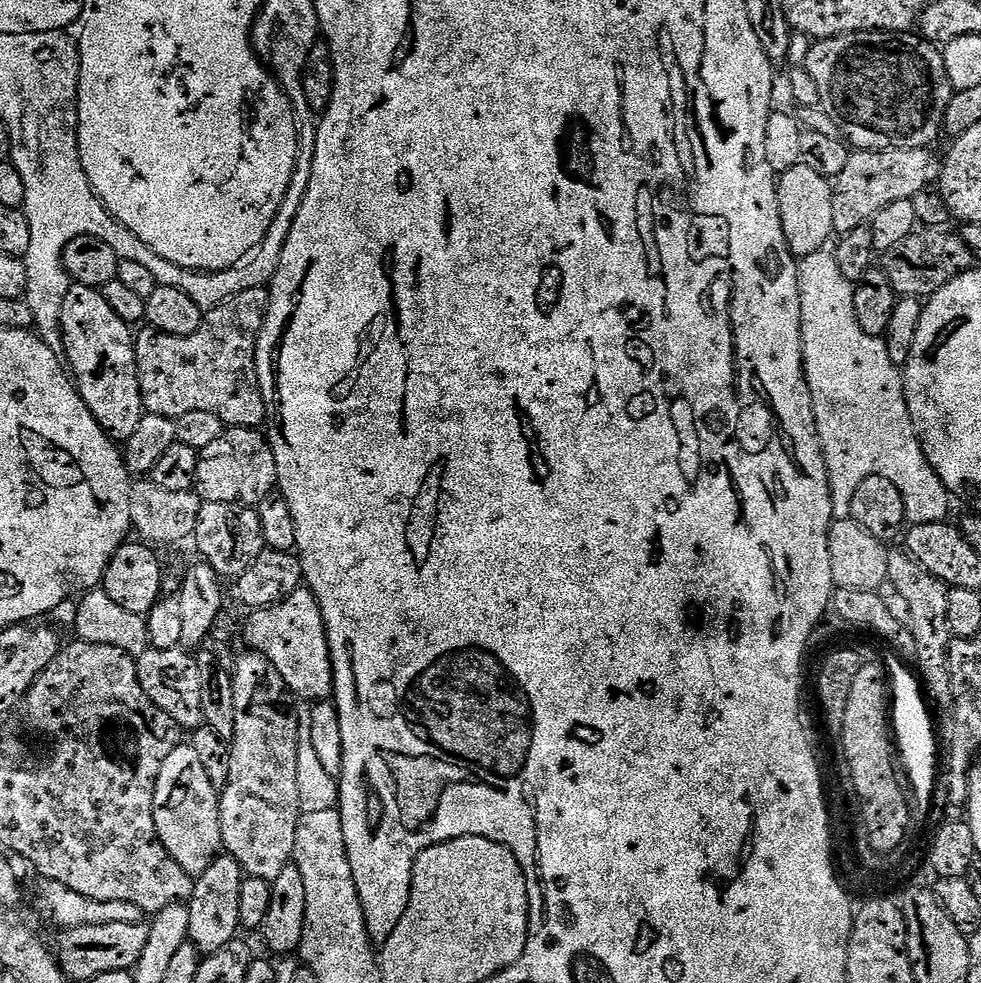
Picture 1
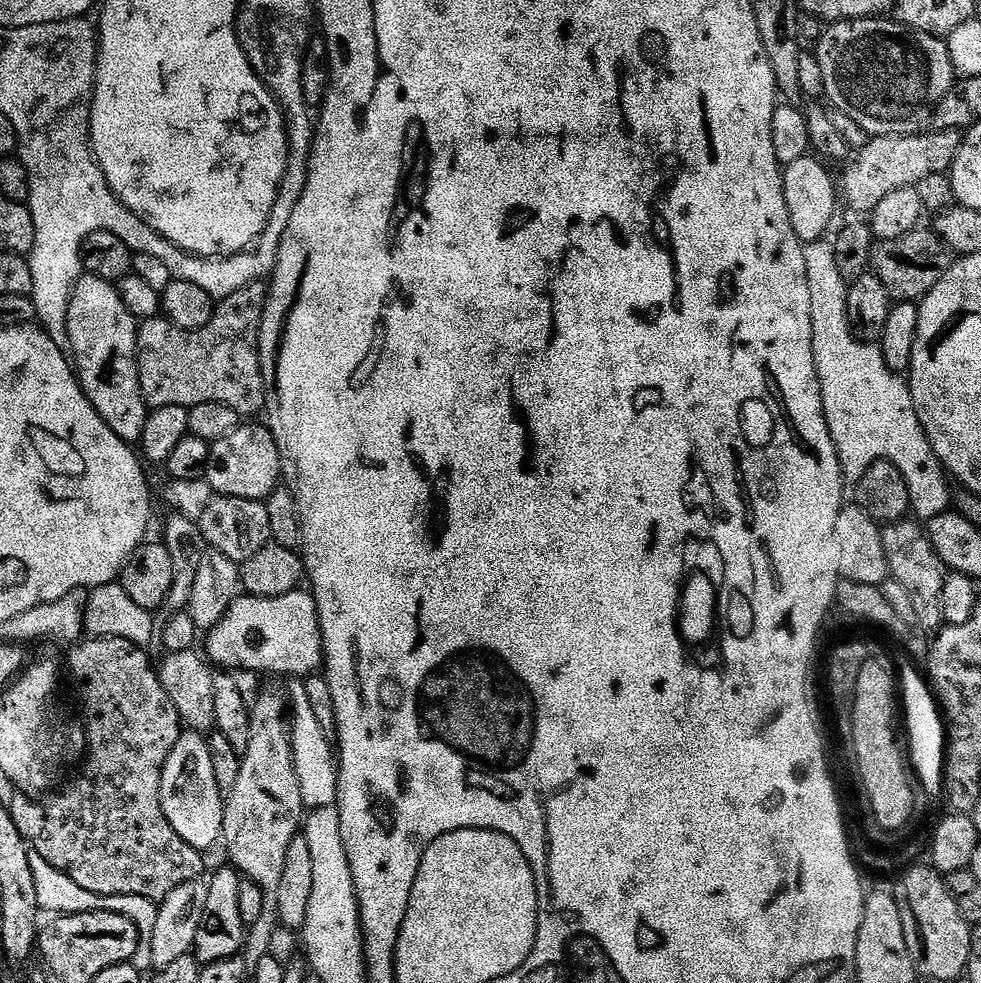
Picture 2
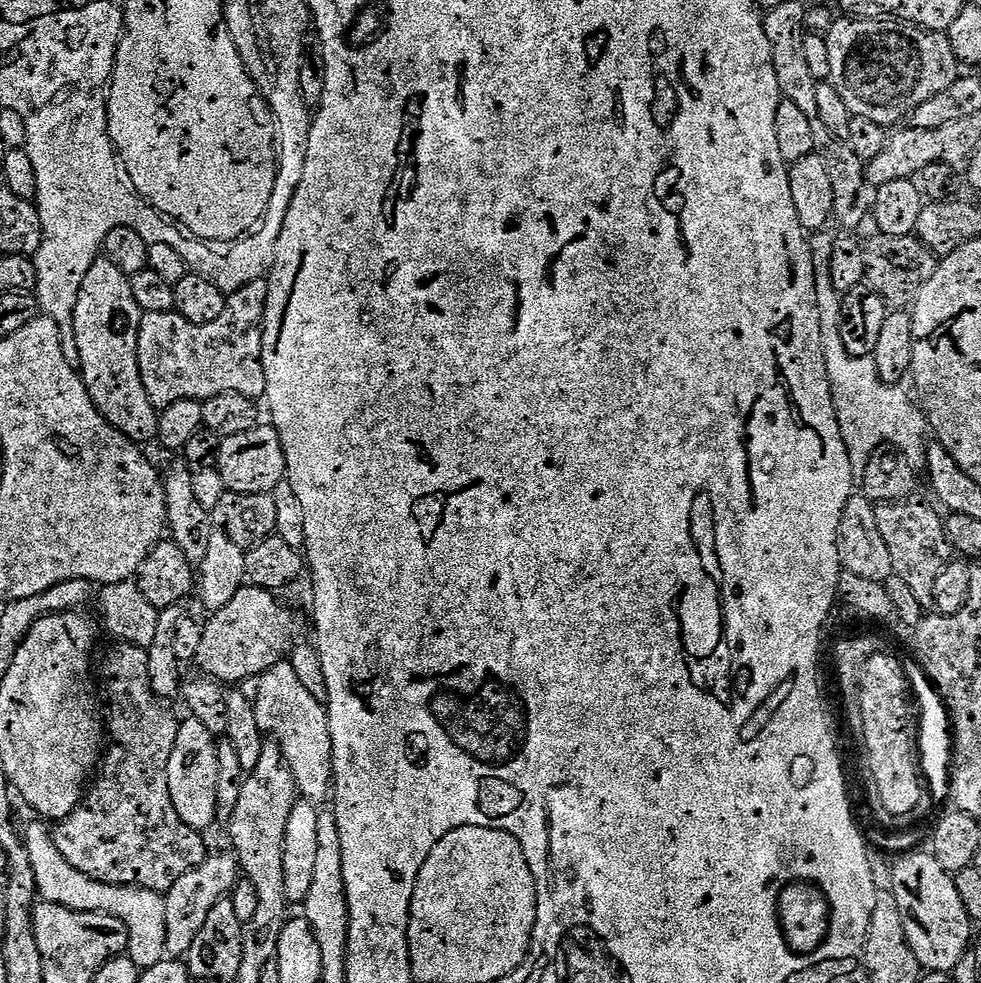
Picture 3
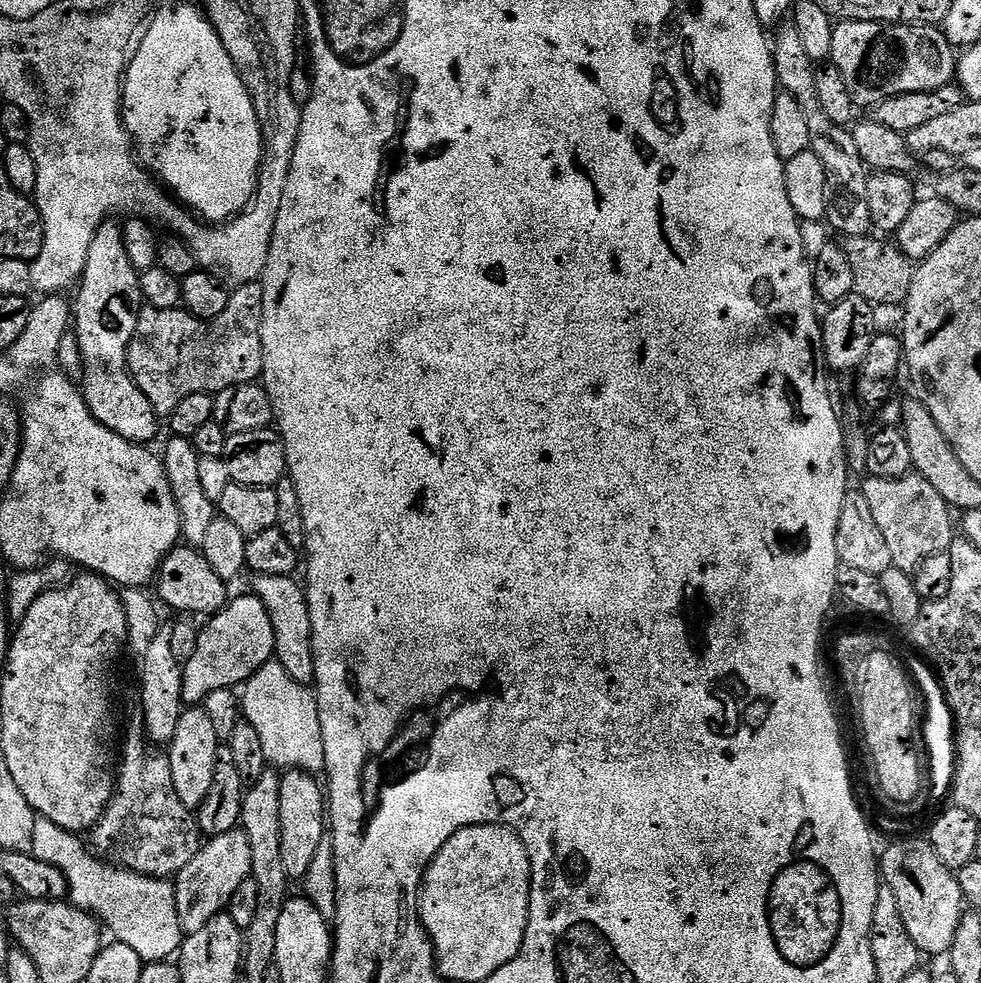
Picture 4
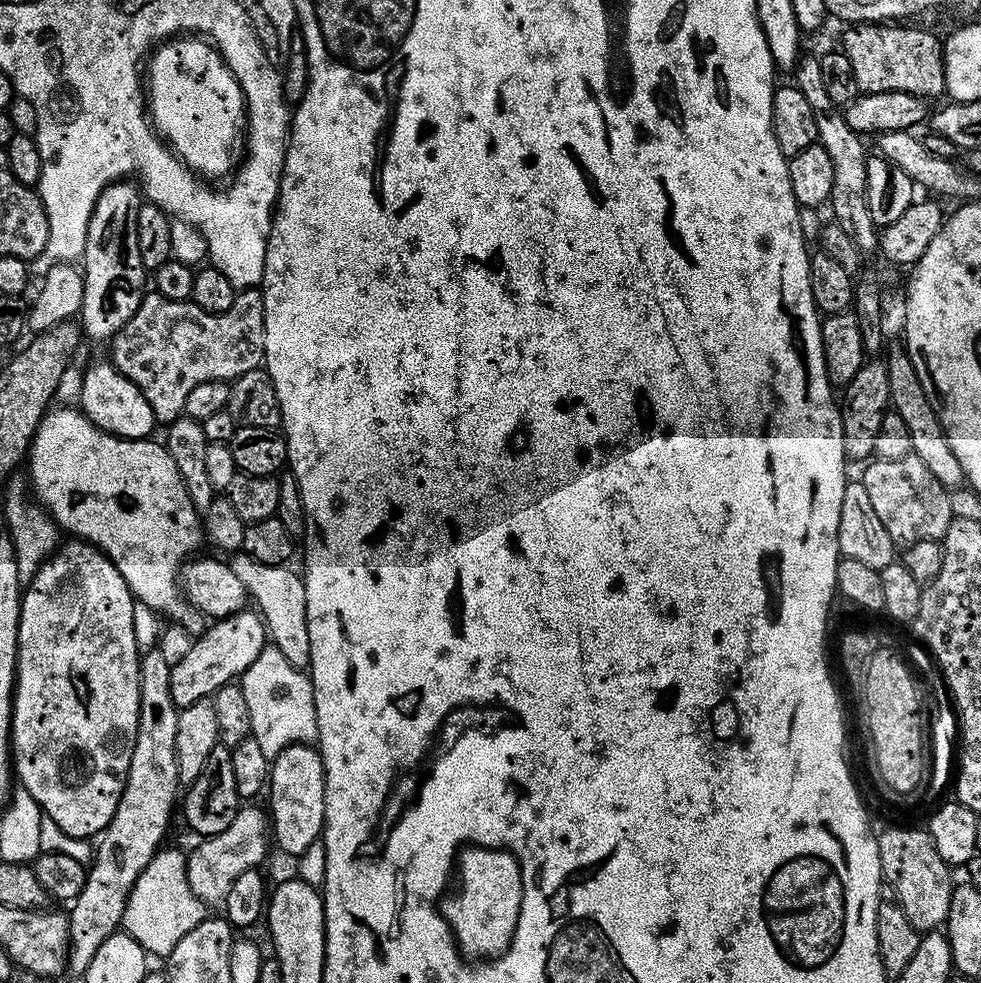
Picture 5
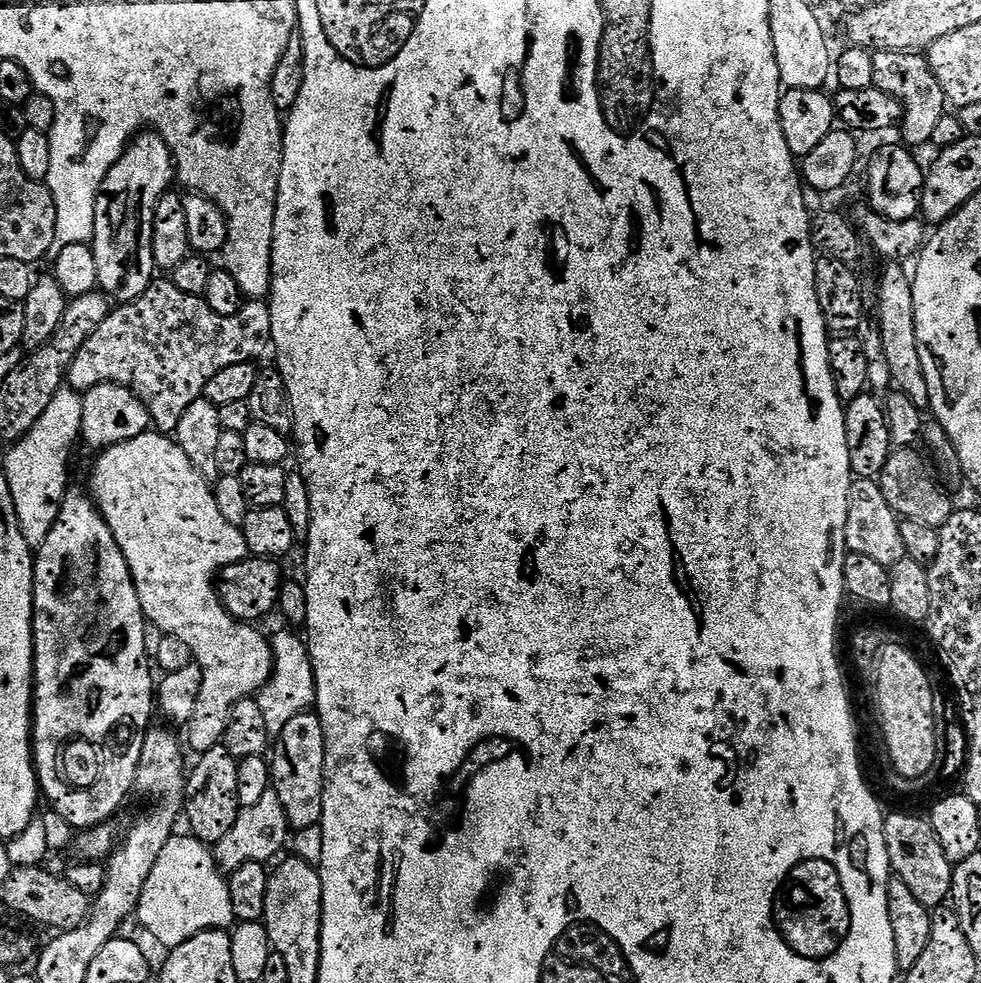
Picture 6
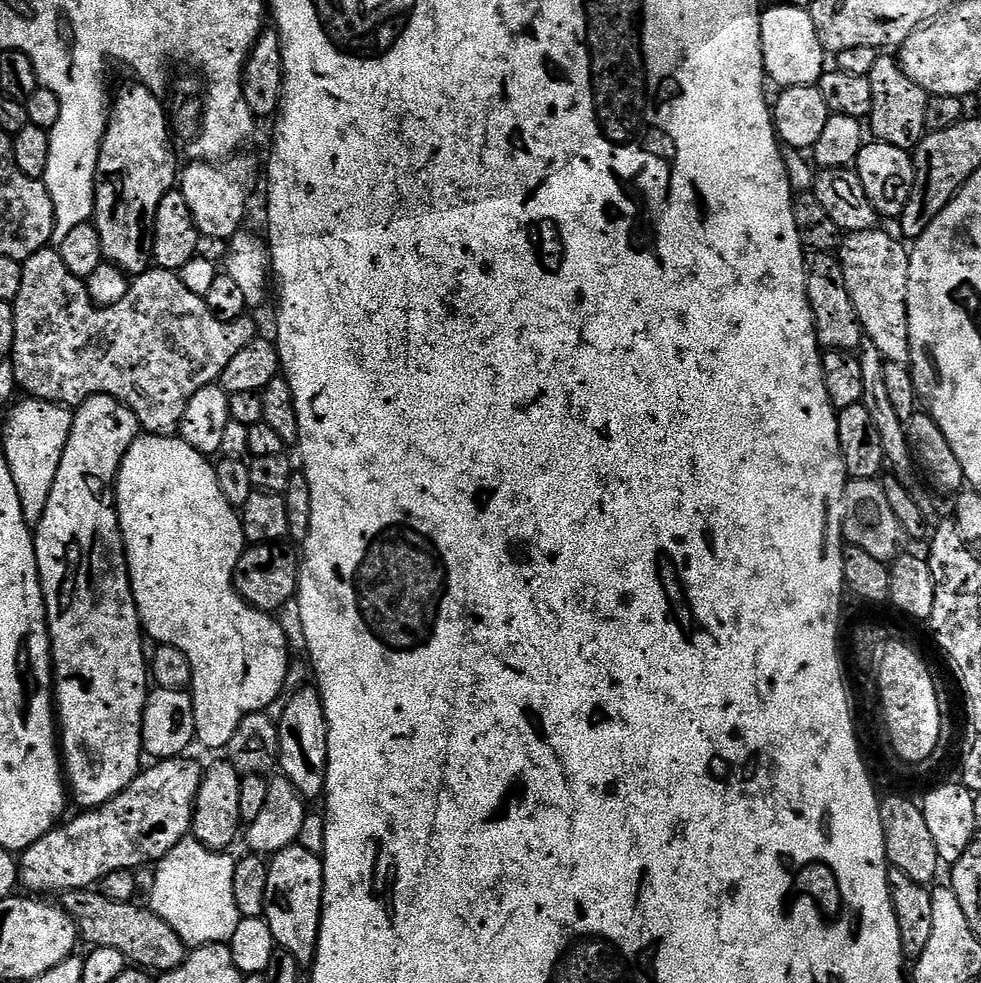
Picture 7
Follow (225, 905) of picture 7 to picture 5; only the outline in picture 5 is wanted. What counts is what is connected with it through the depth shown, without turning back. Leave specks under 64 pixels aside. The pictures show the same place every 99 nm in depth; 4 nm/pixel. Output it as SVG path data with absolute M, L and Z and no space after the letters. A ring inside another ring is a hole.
M161 850L146 866L146 870L132 888L124 914L123 931L143 946L149 957L167 958L203 920L209 919L210 908L190 890L188 856L180 852Z

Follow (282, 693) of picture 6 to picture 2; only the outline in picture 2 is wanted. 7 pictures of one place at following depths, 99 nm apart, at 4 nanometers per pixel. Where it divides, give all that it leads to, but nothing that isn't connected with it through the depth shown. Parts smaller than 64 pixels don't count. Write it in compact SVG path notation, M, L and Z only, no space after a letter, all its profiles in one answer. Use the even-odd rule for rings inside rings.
M292 682L287 685L292 710L292 749L294 766L298 774L298 790L302 790L302 802L305 809L330 808L340 798L340 770L338 756L333 743L325 735L312 711L310 701L306 699L303 683Z

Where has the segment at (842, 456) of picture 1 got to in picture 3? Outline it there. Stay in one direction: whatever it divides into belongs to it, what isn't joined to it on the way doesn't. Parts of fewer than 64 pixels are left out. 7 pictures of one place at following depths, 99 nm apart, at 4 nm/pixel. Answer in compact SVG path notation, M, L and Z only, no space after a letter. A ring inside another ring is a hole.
M816 274L816 301L822 326L826 374L830 378L838 430L842 430L846 454L850 454L853 481L859 482L864 477L870 454L883 444L891 444L892 447L902 450L902 454L910 458L915 468L923 469L924 449L930 442L928 418L919 403L911 395L908 397L903 392L903 387L887 384L882 382L882 378L878 378L878 366L874 366L871 356L855 356L844 349L840 334L841 299L841 293L836 292L830 282L830 274Z

